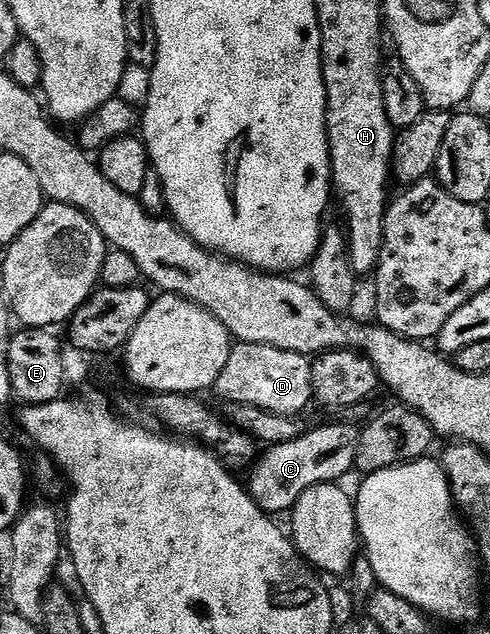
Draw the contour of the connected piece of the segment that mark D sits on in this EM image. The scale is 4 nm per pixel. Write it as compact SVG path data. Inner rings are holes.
M235 343L228 354L228 366L216 378L212 392L226 404L250 408L254 412L271 412L277 416L298 416L314 396L314 383L307 357L273 348L267 344Z

